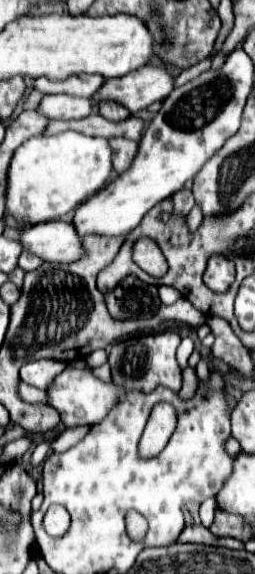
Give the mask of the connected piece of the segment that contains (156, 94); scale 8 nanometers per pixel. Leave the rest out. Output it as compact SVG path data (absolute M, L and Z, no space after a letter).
M140 67L122 79L106 79L104 85L90 97L94 107L102 101L116 101L130 113L146 109L154 101L162 101L174 89L174 77L162 67Z

